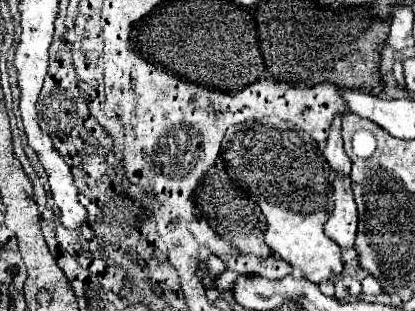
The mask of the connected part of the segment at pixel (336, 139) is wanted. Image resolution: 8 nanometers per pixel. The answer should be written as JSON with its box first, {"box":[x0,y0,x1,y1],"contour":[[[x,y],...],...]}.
{"box":[324,114,350,174],"contour":[[[336,114],[336,118],[332,120],[328,138],[326,138],[326,146],[324,146],[324,156],[330,162],[330,166],[340,172],[340,174],[350,174],[350,158],[344,152],[344,142],[342,142],[342,126],[340,126],[342,116]]]}

